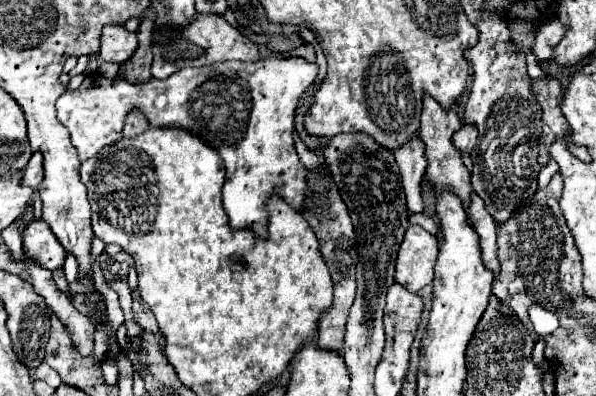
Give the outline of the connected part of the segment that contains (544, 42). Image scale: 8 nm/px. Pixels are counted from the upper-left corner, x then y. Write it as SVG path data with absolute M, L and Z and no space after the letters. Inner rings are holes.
M557 18L541 24L541 28L537 30L535 44L531 48L531 52L537 56L537 62L549 62L553 48L561 42L563 36L565 36L565 26Z

